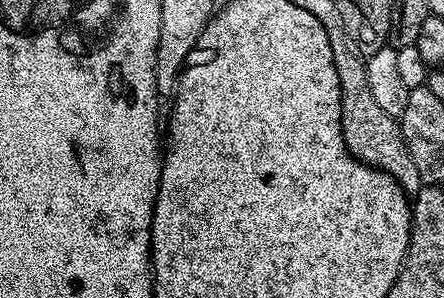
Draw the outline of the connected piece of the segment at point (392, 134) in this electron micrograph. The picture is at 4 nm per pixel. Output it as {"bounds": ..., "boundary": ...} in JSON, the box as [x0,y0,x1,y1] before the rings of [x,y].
{"bounds":[340,75,420,196],"boundary":[[[342,75],[340,91],[341,131],[346,148],[362,163],[388,172],[404,188],[407,196],[417,196],[420,173],[403,139],[401,124],[377,104],[371,92],[368,75]]]}

